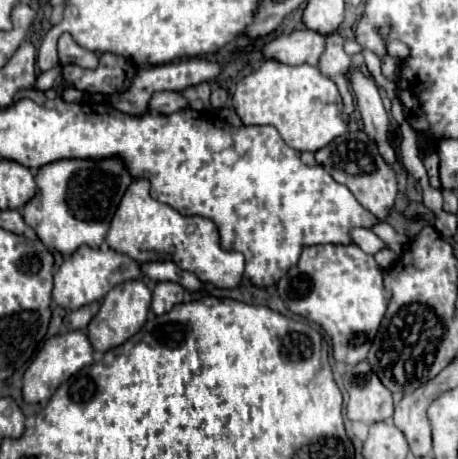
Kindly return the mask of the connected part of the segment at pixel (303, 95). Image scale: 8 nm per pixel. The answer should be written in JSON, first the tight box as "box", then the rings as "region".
{"box":[232,60,346,152],"region":[[[266,60],[256,72],[238,82],[232,106],[246,126],[270,124],[280,132],[288,146],[298,152],[316,152],[346,132],[338,86],[318,68],[308,64],[286,66]]]}

